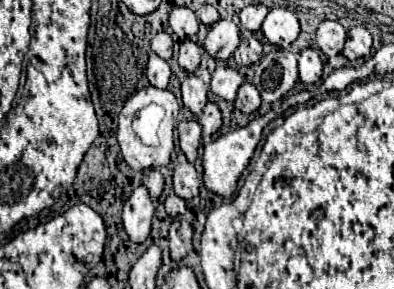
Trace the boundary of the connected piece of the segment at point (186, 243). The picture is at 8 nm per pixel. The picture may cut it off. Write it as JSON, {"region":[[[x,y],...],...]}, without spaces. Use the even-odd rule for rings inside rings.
{"region":[[[175,218],[169,229],[169,252],[172,260],[179,262],[193,251],[193,228],[186,220]]]}

